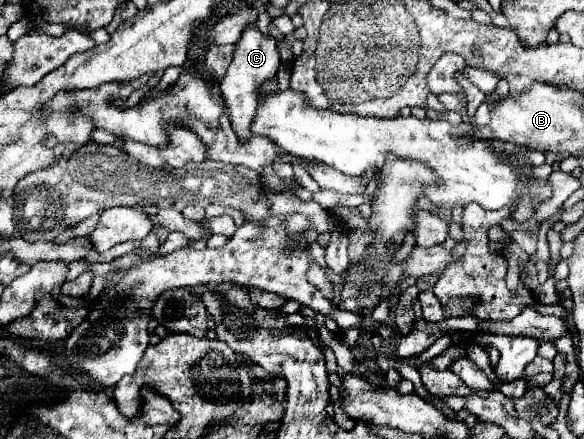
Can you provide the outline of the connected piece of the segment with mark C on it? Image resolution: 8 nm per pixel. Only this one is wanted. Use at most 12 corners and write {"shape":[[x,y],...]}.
{"shape":[[246,29],[220,81],[232,129],[252,137],[260,87],[280,65],[276,39]]}

